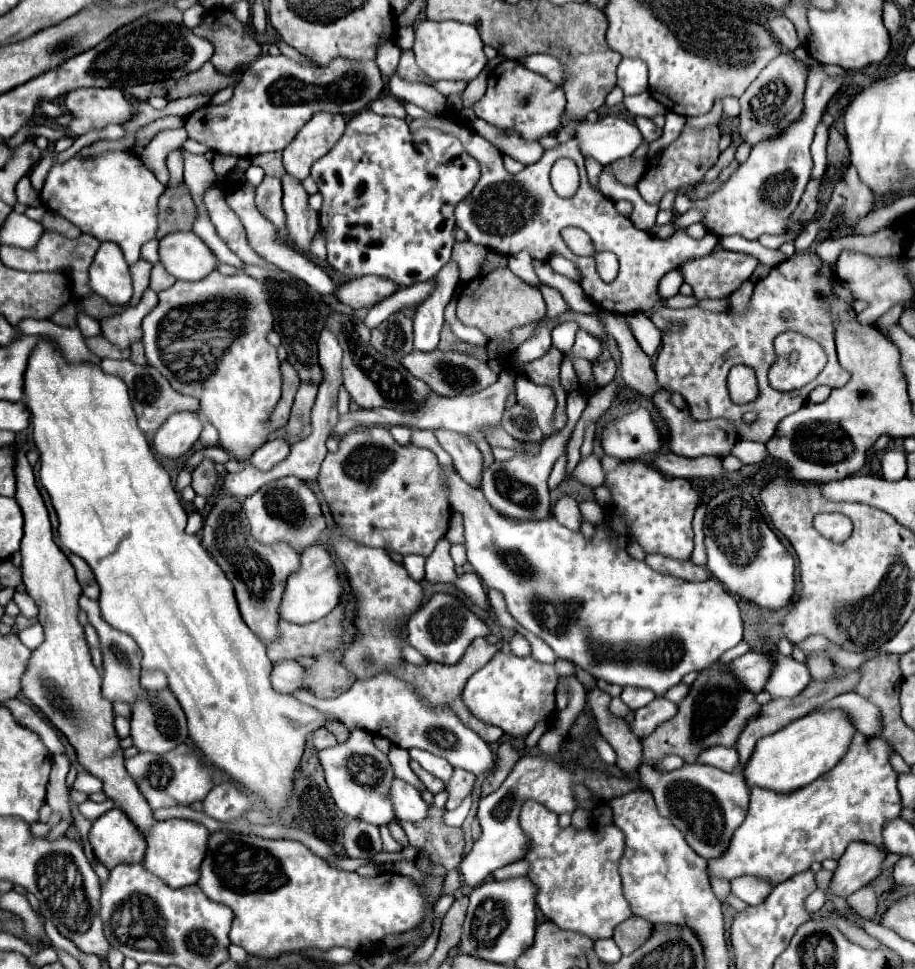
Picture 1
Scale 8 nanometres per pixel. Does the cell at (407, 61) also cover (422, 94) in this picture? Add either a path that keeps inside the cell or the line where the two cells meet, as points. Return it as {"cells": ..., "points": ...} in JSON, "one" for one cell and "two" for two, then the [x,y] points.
{"cells":"two","points":[[397,72],[400,74],[400,77],[404,81],[412,83],[424,82],[425,84],[433,85]]}

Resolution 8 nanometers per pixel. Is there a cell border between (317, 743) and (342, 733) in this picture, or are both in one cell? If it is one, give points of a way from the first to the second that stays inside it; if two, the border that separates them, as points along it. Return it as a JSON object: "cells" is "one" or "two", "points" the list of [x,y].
{"cells":"two","points":[[324,726],[336,737],[338,744]]}

